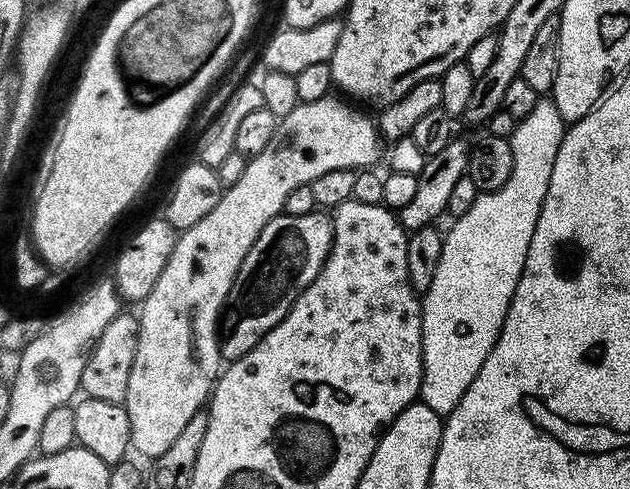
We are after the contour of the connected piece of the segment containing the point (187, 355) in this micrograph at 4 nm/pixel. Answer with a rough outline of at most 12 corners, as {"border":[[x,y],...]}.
{"border":[[328,95],[280,117],[140,301],[124,403],[163,455],[223,368],[219,321],[295,186],[372,169],[374,117]]}

